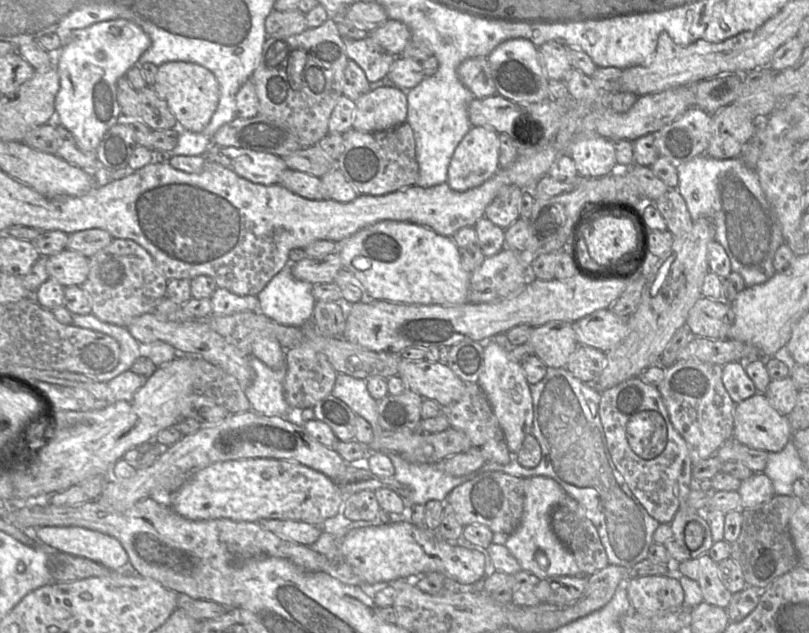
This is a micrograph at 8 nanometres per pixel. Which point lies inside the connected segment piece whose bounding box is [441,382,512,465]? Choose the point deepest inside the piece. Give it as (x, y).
(472, 413)

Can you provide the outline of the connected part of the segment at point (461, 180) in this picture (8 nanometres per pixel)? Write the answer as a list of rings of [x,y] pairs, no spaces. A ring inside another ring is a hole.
[[[472,126],[453,153],[447,184],[457,192],[480,186],[499,170],[499,154],[499,133],[488,127]]]

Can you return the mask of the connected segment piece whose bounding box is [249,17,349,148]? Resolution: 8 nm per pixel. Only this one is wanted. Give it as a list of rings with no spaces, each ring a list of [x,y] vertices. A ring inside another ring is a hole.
[[[329,17],[319,27],[308,27],[300,34],[267,37],[259,64],[249,78],[259,100],[258,113],[288,126],[302,148],[318,144],[329,133],[331,114],[343,95],[343,77],[348,60],[345,44],[334,18]],[[294,50],[304,54],[307,52],[299,90],[291,87],[287,75],[288,60]]]

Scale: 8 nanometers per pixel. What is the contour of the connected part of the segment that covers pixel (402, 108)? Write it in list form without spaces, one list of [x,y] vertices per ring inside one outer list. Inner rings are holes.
[[[397,87],[369,91],[356,102],[353,128],[360,132],[380,132],[407,120],[407,95]]]

